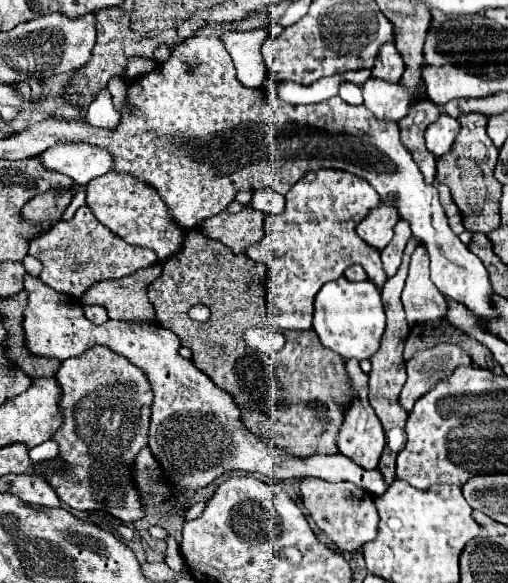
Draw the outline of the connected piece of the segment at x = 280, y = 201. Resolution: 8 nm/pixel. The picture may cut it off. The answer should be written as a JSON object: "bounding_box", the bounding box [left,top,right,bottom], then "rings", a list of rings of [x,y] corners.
{"bounding_box":[250,187,286,215],"rings":[[[262,187],[252,193],[250,207],[258,209],[264,215],[280,215],[286,207],[286,199],[278,191],[274,191],[270,187]]]}

